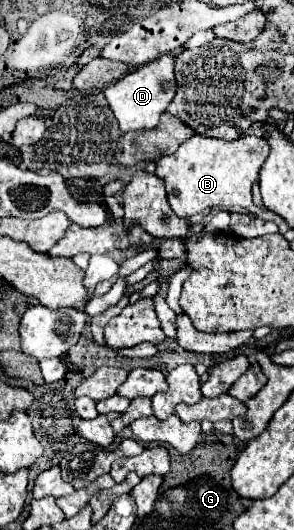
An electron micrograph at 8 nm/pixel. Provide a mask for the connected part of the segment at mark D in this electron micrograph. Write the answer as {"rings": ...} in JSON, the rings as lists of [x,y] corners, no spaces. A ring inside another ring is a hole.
{"rings":[[[162,55],[156,61],[150,61],[148,65],[142,65],[140,69],[128,73],[120,81],[108,85],[104,89],[104,97],[108,99],[118,123],[120,131],[138,131],[138,129],[148,129],[156,127],[160,121],[160,115],[166,111],[168,103],[176,95],[176,77],[174,77],[174,57]]]}

